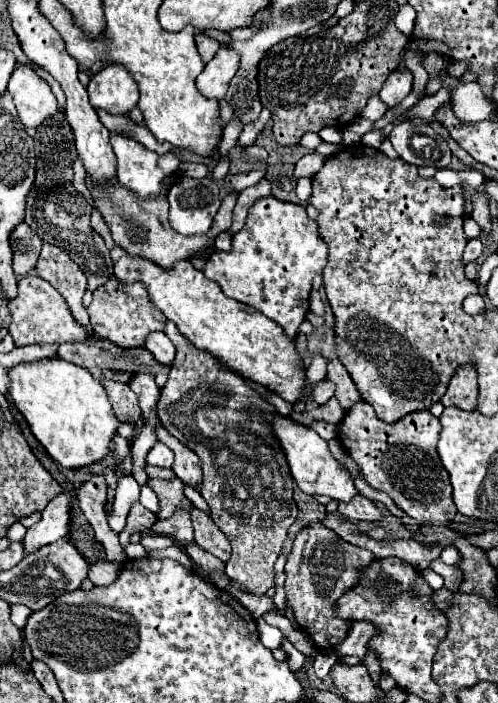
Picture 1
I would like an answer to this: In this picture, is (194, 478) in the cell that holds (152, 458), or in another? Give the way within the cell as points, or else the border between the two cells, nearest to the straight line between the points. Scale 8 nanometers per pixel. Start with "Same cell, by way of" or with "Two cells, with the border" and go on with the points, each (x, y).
Two cells, with the border (158, 442), (162, 442), (163, 444), (165, 444), (165, 446), (168, 446), (173, 451), (174, 462), (171, 466), (171, 469)

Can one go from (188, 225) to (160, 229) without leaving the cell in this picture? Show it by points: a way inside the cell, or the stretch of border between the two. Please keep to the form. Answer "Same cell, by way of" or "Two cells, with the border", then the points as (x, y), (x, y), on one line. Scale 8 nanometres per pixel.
Two cells, with the border (168, 201), (170, 204), (168, 213), (169, 224), (180, 235), (196, 236), (206, 234), (212, 228), (215, 217)

